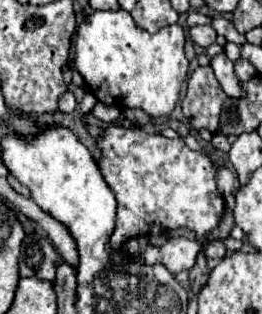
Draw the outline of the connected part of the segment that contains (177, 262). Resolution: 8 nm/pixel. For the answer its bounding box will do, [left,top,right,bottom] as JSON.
[161,237,203,275]

